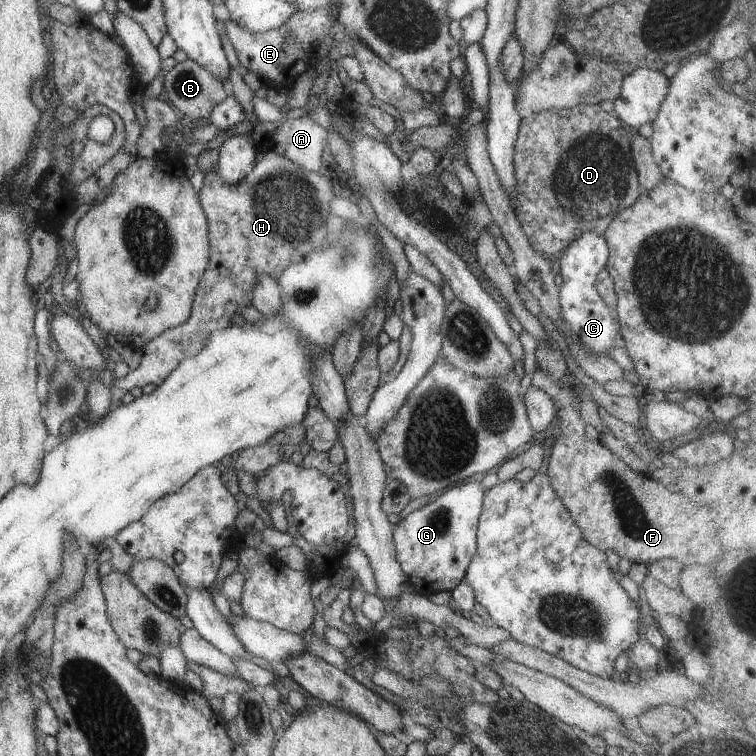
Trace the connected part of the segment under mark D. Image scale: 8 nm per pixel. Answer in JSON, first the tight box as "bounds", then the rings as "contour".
{"bounds":[510,104,641,257],"contour":[[[579,104],[560,110],[541,110],[541,112],[529,113],[526,118],[521,118],[513,146],[512,164],[516,186],[515,200],[513,200],[513,204],[510,204],[510,206],[515,208],[514,214],[516,220],[519,222],[529,245],[533,250],[541,252],[547,257],[560,254],[563,249],[579,236],[579,234],[589,232],[603,235],[607,226],[609,226],[609,222],[611,222],[621,210],[625,210],[625,207],[631,206],[641,192],[631,155],[630,136],[625,132],[625,128],[621,126],[621,122],[615,118],[615,116],[609,116],[609,114],[603,112],[598,104]]]}

